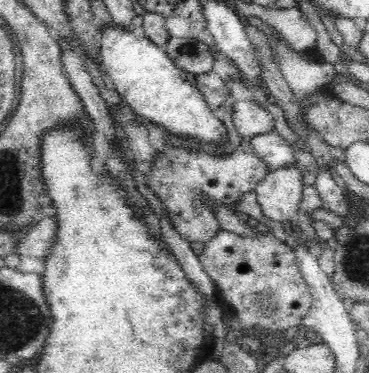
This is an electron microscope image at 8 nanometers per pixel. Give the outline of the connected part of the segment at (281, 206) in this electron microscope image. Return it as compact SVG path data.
M280 167L266 174L266 178L256 185L254 191L264 217L270 221L278 221L288 228L297 219L302 200L300 168Z

